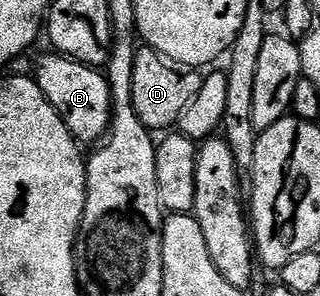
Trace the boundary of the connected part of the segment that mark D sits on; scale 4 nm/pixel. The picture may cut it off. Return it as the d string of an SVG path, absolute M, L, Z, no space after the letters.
M140 45L133 60L133 108L148 130L167 132L178 123L181 112L197 100L204 75L195 68L180 68L159 55L151 46Z

